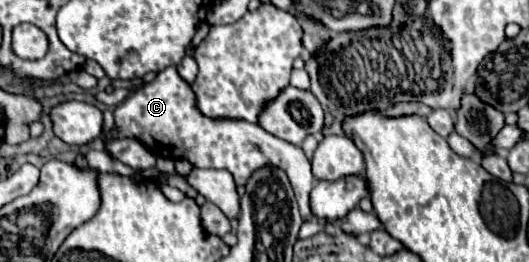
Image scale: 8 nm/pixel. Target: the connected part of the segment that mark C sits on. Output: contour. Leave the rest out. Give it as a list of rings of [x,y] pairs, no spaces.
[[[166,67],[156,73],[154,81],[146,83],[130,97],[126,97],[114,111],[116,131],[112,137],[140,139],[152,153],[168,159],[188,159],[194,167],[214,167],[232,173],[236,185],[246,185],[254,171],[262,167],[282,169],[296,193],[300,213],[304,219],[312,219],[308,209],[308,193],[316,183],[310,161],[298,145],[290,145],[266,133],[260,125],[246,121],[212,121],[204,117],[194,105],[194,93],[190,85],[178,75],[176,67]]]

